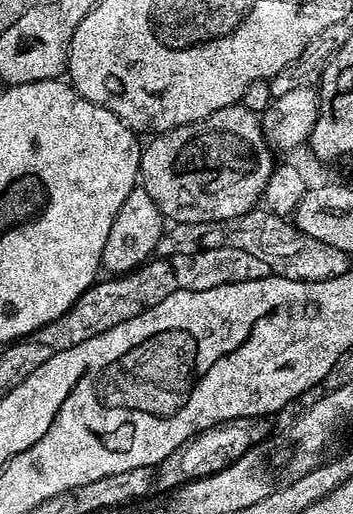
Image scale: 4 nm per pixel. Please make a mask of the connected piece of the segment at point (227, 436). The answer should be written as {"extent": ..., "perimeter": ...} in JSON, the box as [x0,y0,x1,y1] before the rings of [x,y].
{"extent":[156,417,275,491],"perimeter":[[[241,417],[240,419],[228,419],[224,423],[205,429],[203,433],[197,433],[191,441],[186,441],[168,459],[164,459],[156,467],[158,473],[158,485],[167,491],[173,491],[180,485],[186,485],[189,481],[204,479],[208,475],[216,475],[216,471],[224,471],[244,451],[252,451],[256,443],[264,443],[275,432],[275,422],[270,417]]]}

